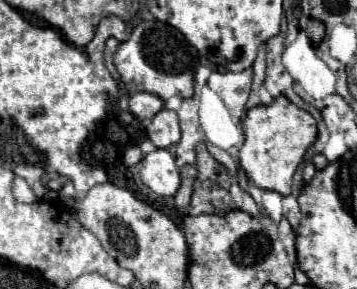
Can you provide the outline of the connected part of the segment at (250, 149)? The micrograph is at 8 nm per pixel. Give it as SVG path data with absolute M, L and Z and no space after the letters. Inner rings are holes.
M279 95L271 105L257 105L249 109L243 131L245 143L239 151L239 165L245 169L247 177L261 189L289 195L293 173L317 137L317 123L311 113L293 105L285 95Z

